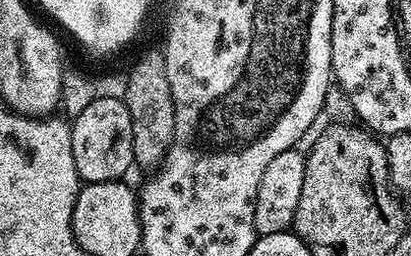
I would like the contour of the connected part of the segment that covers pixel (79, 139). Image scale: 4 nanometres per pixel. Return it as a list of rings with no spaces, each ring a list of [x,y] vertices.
[[[120,96],[96,97],[83,111],[71,121],[71,151],[75,155],[75,167],[79,171],[82,182],[115,181],[126,176],[128,169],[134,168],[133,144],[131,143],[131,115],[127,111],[124,100]]]

